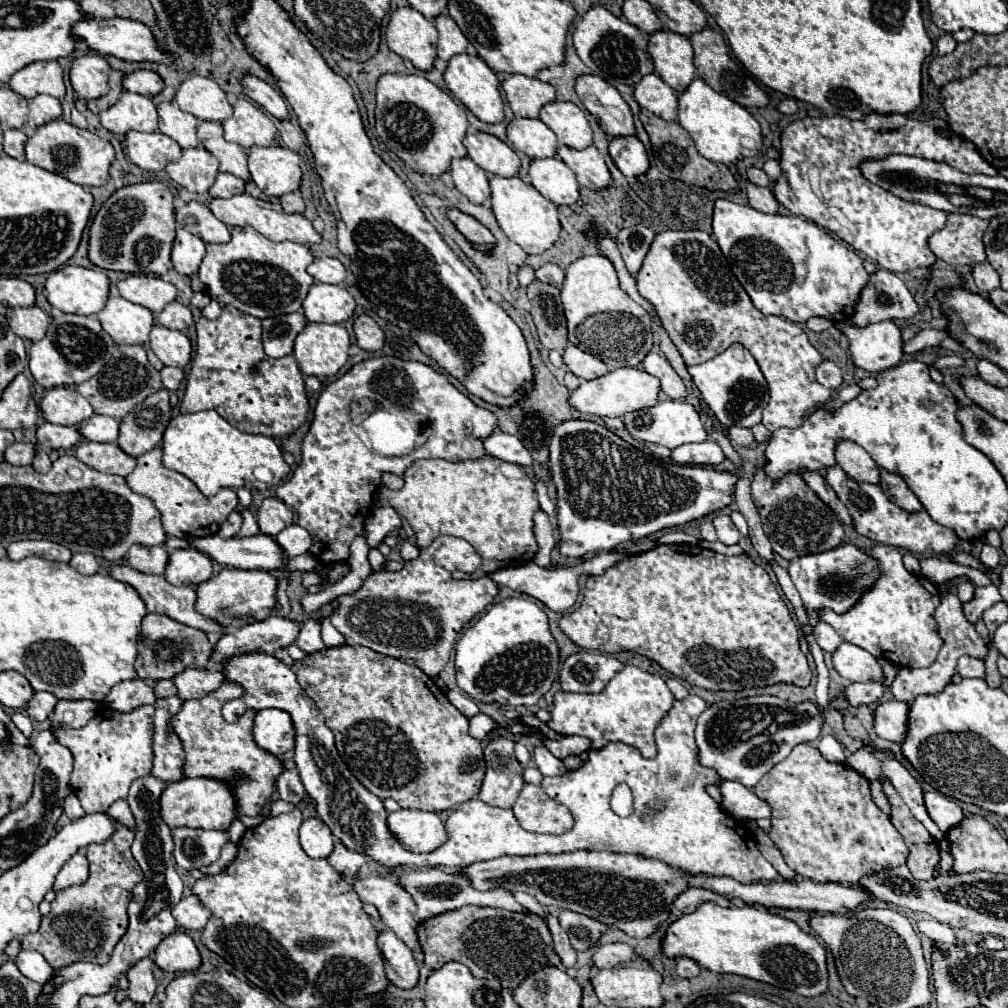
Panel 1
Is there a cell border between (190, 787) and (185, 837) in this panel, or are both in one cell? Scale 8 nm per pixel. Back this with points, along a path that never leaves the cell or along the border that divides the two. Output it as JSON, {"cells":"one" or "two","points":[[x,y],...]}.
{"cells":"two","points":[[172,831],[175,828],[180,827],[189,827],[194,829],[205,830],[224,830],[232,824],[232,821],[237,816]]}

